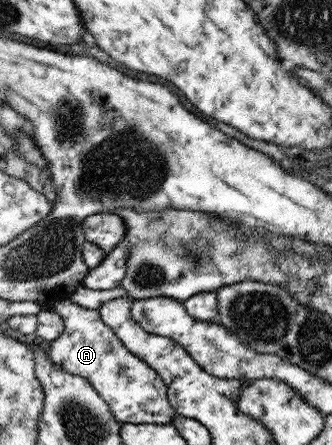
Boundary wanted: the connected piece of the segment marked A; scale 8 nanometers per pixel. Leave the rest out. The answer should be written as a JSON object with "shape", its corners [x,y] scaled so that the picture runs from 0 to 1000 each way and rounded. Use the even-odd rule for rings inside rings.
{"shape":[[[208,670],[157,683],[148,694],[181,708],[193,728],[193,744],[175,762],[151,769],[151,773],[120,771],[120,778],[130,780],[123,789],[139,791],[142,802],[166,820],[181,820],[193,836],[205,836],[205,840],[259,852],[277,872],[313,894],[337,935],[358,951],[506,953],[515,948],[524,926],[506,908],[500,894],[503,874],[494,858],[470,843],[467,831],[458,831],[434,813],[373,784],[349,751],[337,748],[322,728],[313,728],[310,719],[298,715],[295,699],[235,688]]]}

